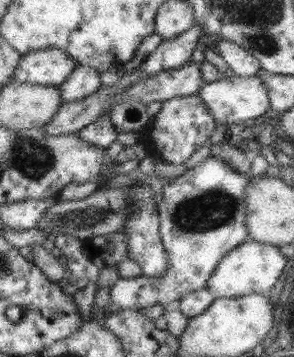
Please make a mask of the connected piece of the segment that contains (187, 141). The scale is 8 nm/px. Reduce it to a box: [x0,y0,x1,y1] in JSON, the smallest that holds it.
[142,95,215,164]

